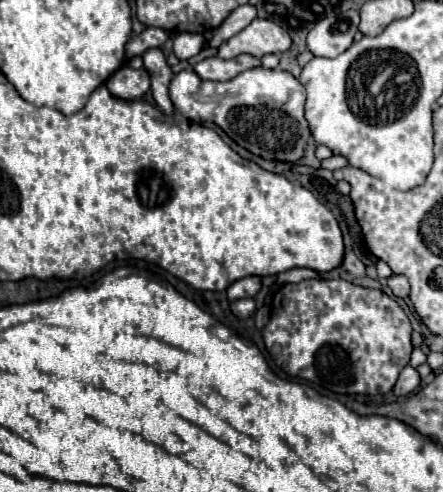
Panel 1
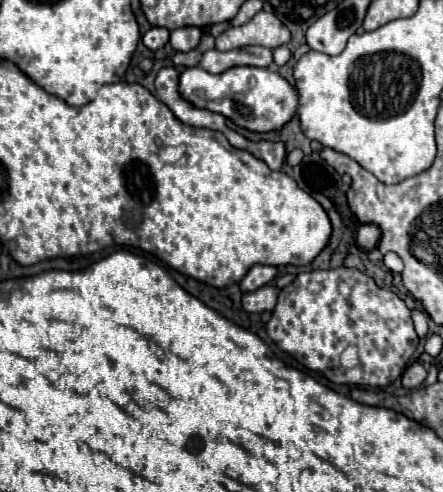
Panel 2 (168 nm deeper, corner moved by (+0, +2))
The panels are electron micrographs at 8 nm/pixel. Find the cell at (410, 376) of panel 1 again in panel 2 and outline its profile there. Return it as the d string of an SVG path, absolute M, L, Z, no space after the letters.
M414 362L414 364L410 364L408 368L406 368L406 372L404 372L404 376L402 376L402 386L404 388L418 388L422 382L424 382L424 378L426 378L426 368L420 364L420 362Z

